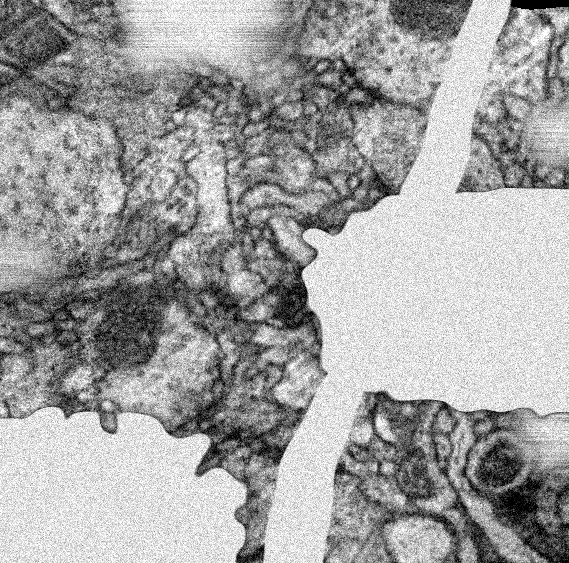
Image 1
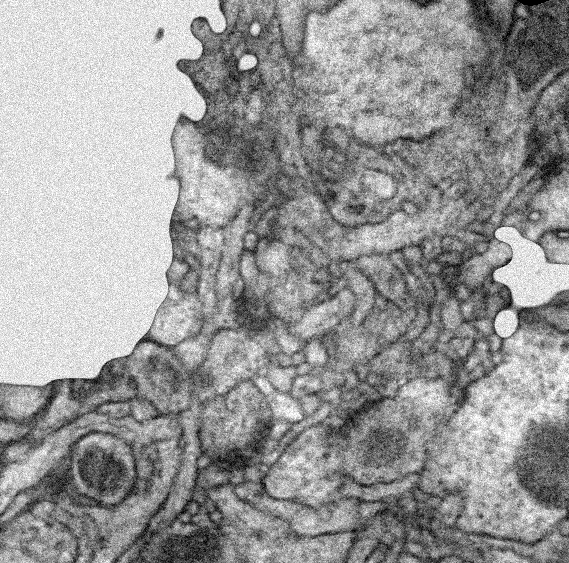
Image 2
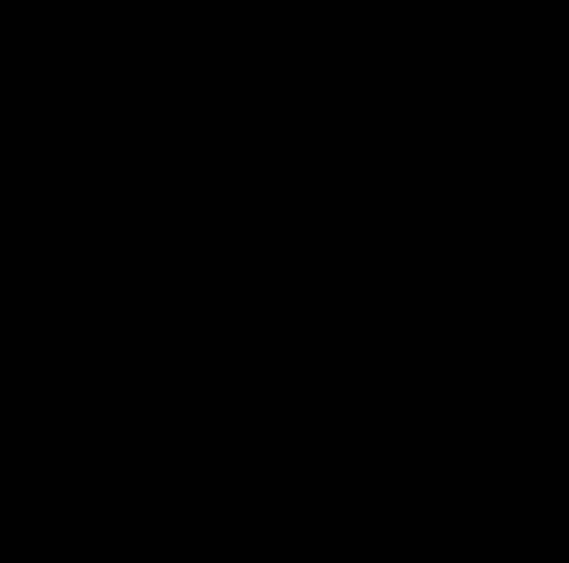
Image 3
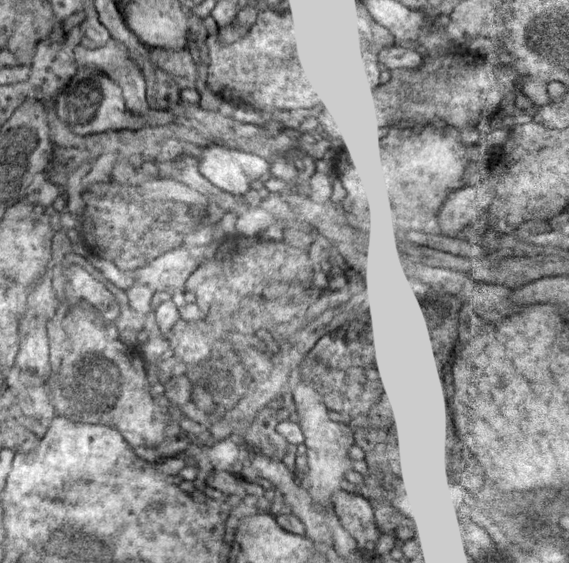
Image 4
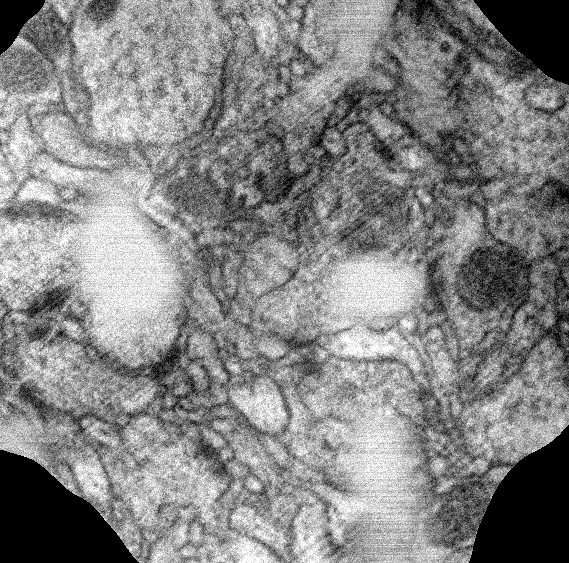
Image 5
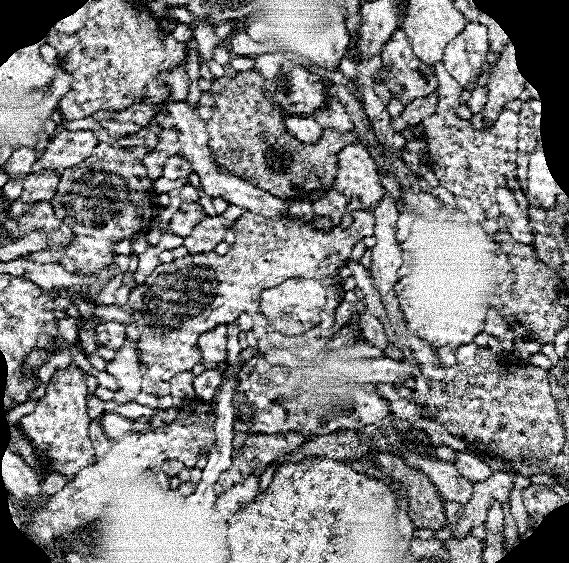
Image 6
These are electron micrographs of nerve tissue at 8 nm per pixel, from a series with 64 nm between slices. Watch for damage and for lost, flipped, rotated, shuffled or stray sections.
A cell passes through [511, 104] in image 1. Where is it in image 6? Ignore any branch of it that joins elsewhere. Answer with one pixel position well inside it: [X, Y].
[19, 163]

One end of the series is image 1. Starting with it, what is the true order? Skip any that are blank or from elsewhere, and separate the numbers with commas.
1, 2, 4, 5, 6

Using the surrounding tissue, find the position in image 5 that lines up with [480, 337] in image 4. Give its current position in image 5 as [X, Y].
[157, 144]

